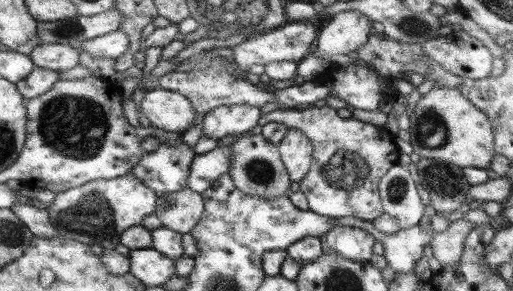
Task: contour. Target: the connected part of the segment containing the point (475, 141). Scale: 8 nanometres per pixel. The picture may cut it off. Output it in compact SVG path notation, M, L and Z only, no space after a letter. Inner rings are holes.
M433 87L420 96L414 104L414 109L407 116L409 121L407 142L412 146L412 152L417 153L421 158L436 158L456 165L460 169L468 166L488 169L490 158L496 154L493 146L493 128L485 113L464 97L460 90Z

